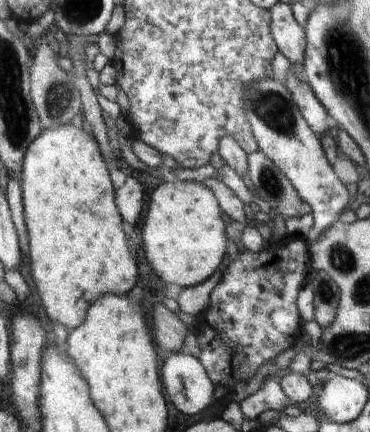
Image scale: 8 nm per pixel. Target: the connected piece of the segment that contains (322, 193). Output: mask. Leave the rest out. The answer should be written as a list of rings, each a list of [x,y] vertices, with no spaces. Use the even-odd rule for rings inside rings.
[[[263,79],[247,87],[247,93],[243,93],[243,103],[252,125],[252,133],[257,135],[256,143],[261,143],[260,150],[289,179],[302,201],[311,205],[314,225],[307,237],[310,241],[317,241],[323,231],[339,219],[341,211],[349,203],[349,195],[345,185],[337,179],[329,165],[323,141],[319,141],[309,124],[305,123],[306,119],[301,117],[302,111],[299,111],[299,105],[293,101],[293,96],[286,85],[281,85],[281,81]]]

